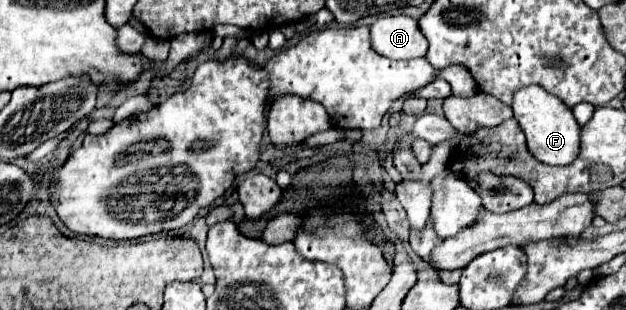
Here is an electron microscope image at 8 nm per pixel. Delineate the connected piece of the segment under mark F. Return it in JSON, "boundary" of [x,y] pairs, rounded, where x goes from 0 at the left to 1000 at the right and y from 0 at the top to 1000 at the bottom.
{"boundary":[[[863,274],[837,281],[821,300],[818,332],[821,384],[831,397],[834,423],[840,429],[843,487],[872,532],[907,532],[927,494],[927,403],[917,384],[914,352],[898,332],[898,319],[879,306]]]}

